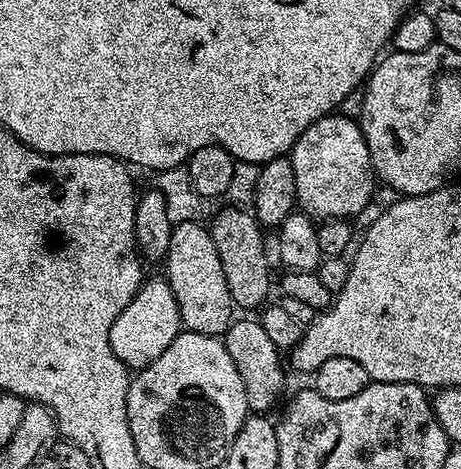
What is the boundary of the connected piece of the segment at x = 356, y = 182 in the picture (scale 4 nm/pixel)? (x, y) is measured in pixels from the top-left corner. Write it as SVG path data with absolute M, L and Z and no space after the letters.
M331 113L320 117L312 125L308 125L308 129L304 129L304 133L300 133L300 137L294 142L294 148L288 152L288 158L292 165L292 173L296 177L296 203L299 208L305 214L309 215L311 219L315 221L325 221L328 219L345 219L347 221L353 220L353 215L358 215L366 206L370 203L370 194L375 194L376 176L374 173L374 166L370 160L370 154L368 153L368 145L364 141L364 133L362 132L361 126L355 120L344 117L337 113Z

